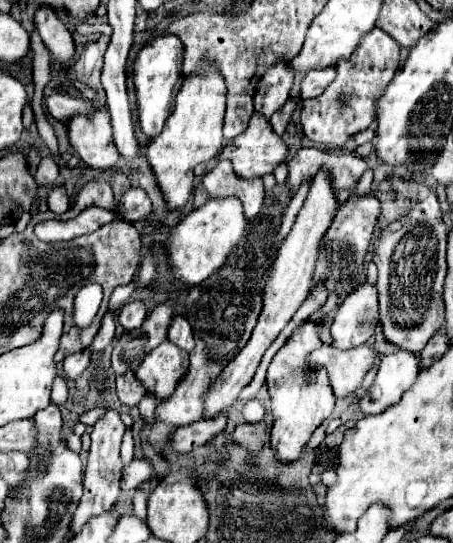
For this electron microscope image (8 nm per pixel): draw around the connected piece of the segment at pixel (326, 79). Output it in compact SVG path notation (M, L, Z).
M335 67L321 69L321 71L313 69L313 71L309 71L309 73L305 75L305 79L301 81L301 87L299 87L299 91L297 91L295 95L297 95L299 99L317 97L317 95L325 89L325 85L329 85L329 83L333 81L333 77L335 77Z

